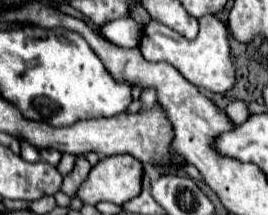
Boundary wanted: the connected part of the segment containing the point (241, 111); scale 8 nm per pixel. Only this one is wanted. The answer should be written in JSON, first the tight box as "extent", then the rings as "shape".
{"extent":[224,100,250,124],"shape":[[[234,100],[234,102],[230,102],[224,110],[226,110],[226,114],[230,116],[230,120],[232,120],[234,124],[242,124],[242,122],[246,122],[248,116],[250,116],[248,104],[242,102],[242,100]]]}

